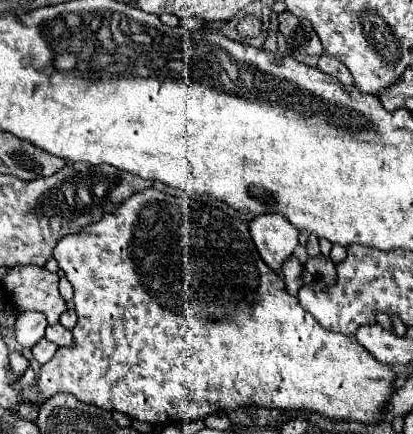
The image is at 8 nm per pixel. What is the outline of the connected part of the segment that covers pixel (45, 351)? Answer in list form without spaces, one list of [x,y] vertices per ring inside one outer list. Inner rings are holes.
[[[43,337],[43,339],[33,347],[33,357],[43,365],[45,361],[49,361],[49,359],[55,355],[55,351],[57,351],[57,347]]]

